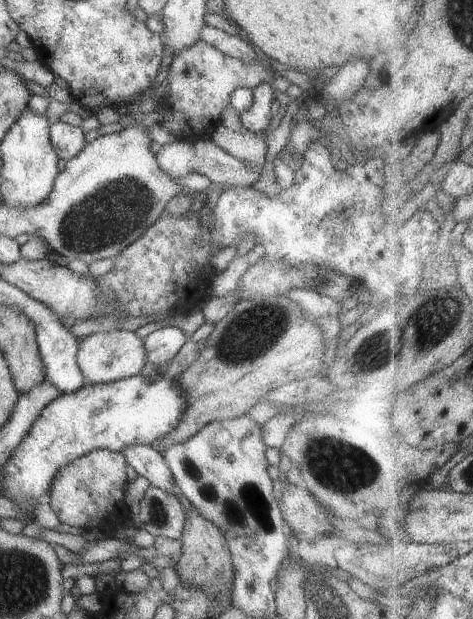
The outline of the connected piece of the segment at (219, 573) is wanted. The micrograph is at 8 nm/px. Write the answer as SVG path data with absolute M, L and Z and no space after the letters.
M192 507L191 512L185 517L179 539L181 552L174 565L179 581L190 588L205 588L207 595L212 598L218 598L228 592L233 584L233 567L231 553L223 533Z

